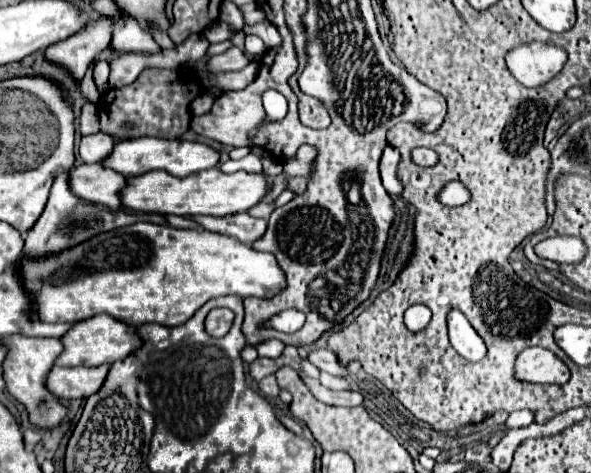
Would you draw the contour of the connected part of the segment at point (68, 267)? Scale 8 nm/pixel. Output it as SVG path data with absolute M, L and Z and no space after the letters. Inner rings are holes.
M137 222L105 232L77 248L71 248L71 252L61 252L61 256L49 256L47 260L21 260L21 280L33 296L37 316L45 322L81 322L97 314L109 314L133 326L147 322L179 326L211 298L229 294L241 298L273 298L285 290L285 272L273 254L257 252L231 236L207 230L179 230L149 222Z

